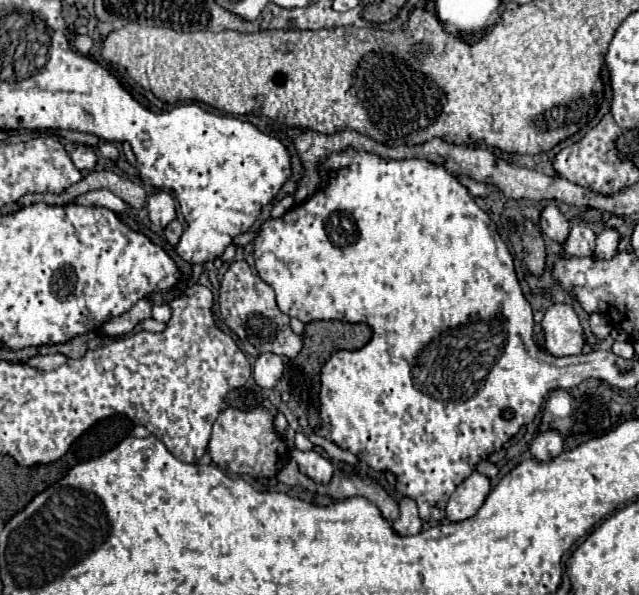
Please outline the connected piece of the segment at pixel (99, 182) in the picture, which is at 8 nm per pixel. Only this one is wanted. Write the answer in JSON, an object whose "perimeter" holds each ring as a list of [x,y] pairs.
{"perimeter":[[[102,170],[102,172],[88,172],[78,184],[70,186],[66,196],[68,200],[90,192],[90,190],[98,190],[98,188],[108,188],[112,190],[118,198],[122,198],[126,204],[130,204],[132,208],[140,210],[146,204],[146,192],[139,182],[132,181],[128,178],[122,178],[114,172]]]}

